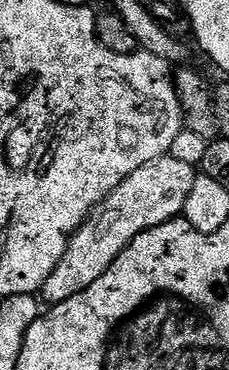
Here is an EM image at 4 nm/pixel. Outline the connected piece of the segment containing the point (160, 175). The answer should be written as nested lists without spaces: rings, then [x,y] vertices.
[[[171,157],[155,159],[142,165],[142,169],[134,169],[134,173],[115,187],[70,236],[62,261],[58,261],[54,273],[46,277],[42,288],[43,302],[55,305],[70,301],[70,297],[90,289],[90,285],[110,269],[110,265],[143,231],[177,218],[184,210],[190,189],[194,189],[197,174],[196,167]]]

